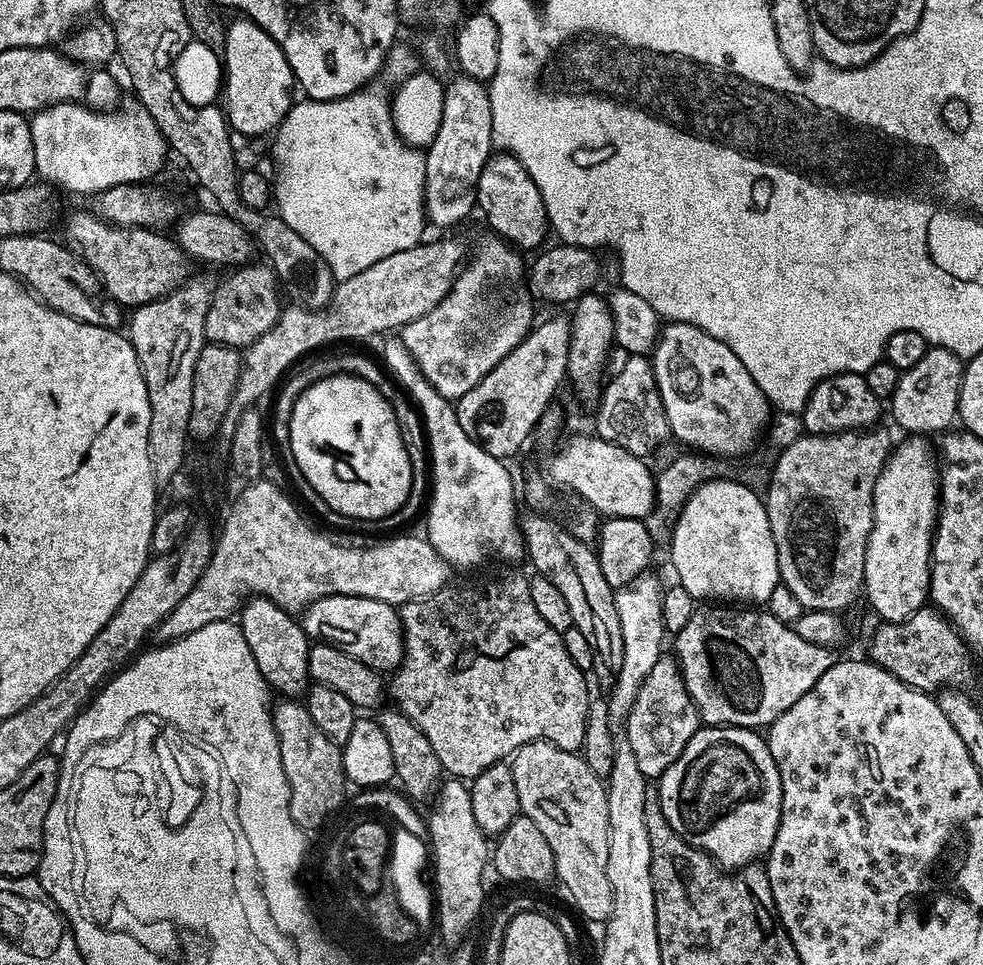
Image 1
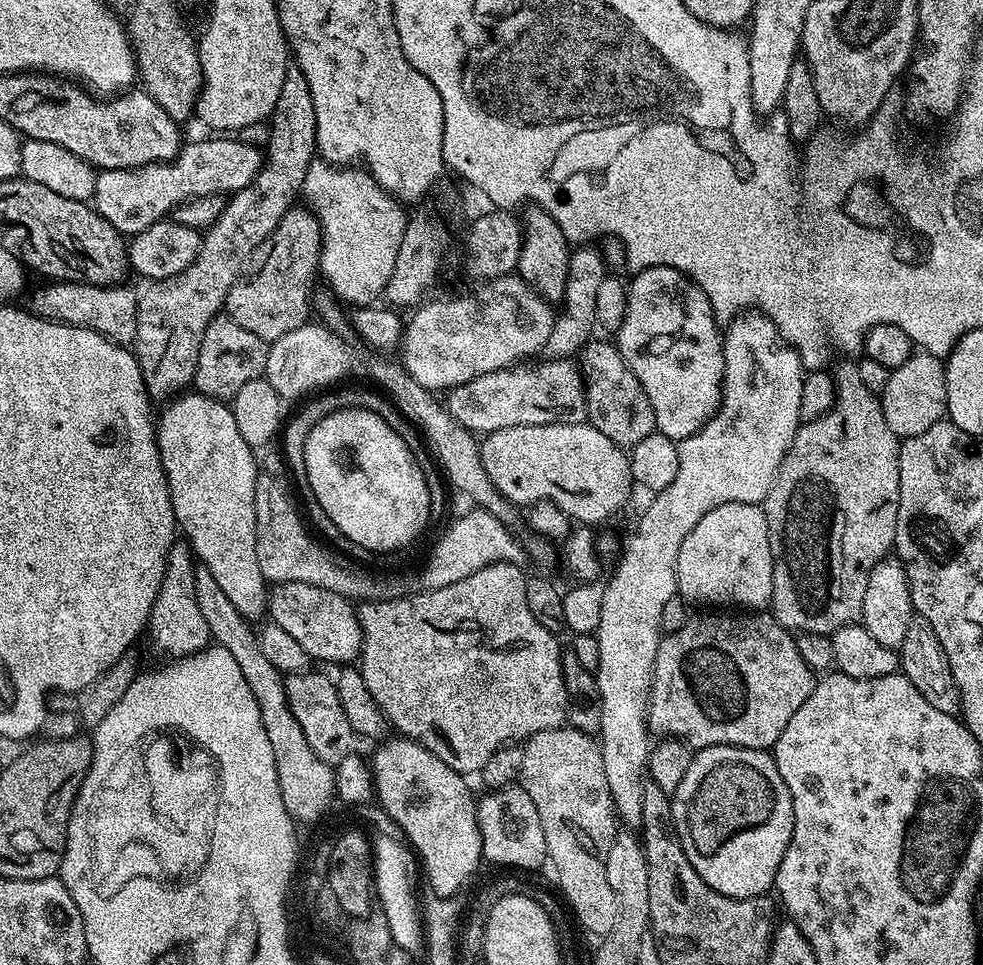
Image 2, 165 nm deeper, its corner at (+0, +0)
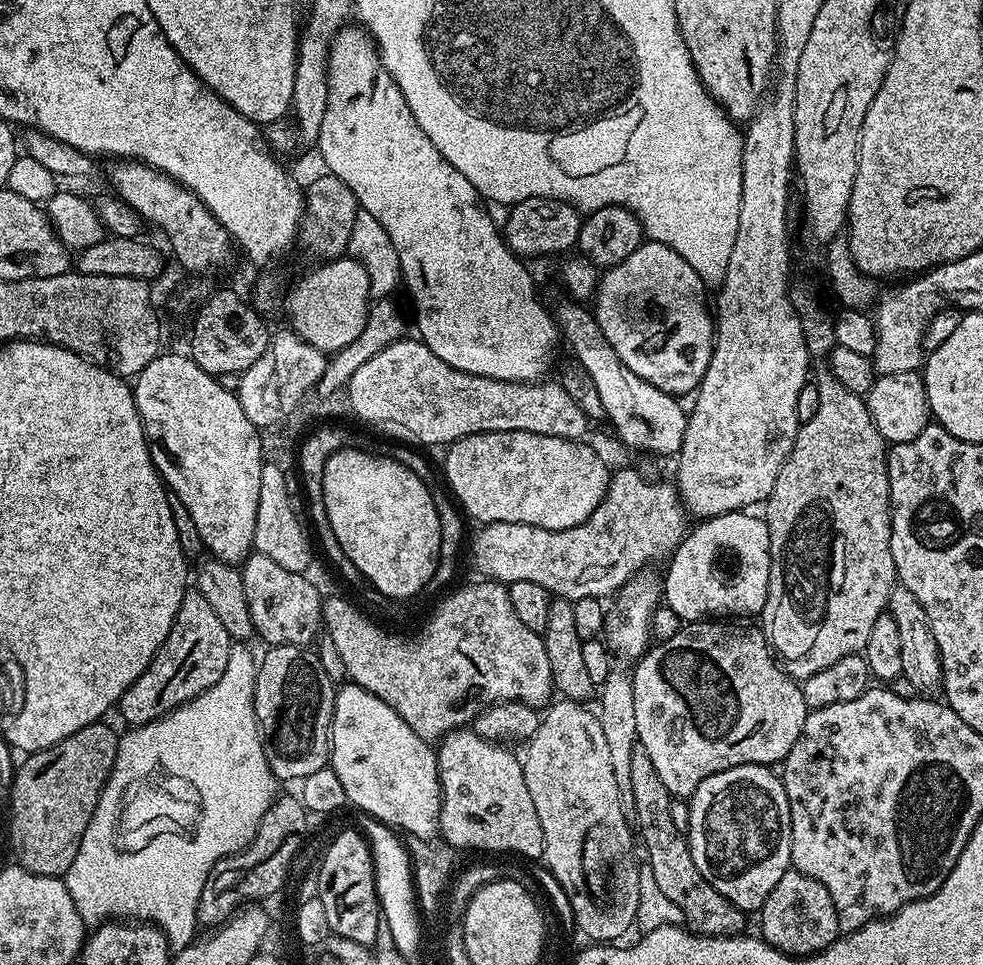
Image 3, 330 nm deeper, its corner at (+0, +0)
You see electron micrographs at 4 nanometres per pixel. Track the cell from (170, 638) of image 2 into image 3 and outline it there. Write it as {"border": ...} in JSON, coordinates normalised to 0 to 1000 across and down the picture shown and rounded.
{"border":[[[198,611],[188,612],[177,640],[177,649],[173,649],[173,657],[169,657],[169,665],[165,665],[157,678],[153,690],[149,690],[149,694],[144,694],[128,719],[124,719],[120,739],[127,746],[127,751],[141,752],[157,748],[190,725],[196,725],[201,719],[214,715],[214,711],[226,703],[230,686],[236,685],[237,670],[235,657],[219,638],[210,620],[205,620],[205,616]]]}

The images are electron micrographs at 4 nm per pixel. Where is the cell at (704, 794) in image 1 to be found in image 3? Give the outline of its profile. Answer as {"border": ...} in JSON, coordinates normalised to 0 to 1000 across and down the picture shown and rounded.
{"border":[[[756,792],[743,798],[734,798],[730,802],[722,802],[714,810],[710,810],[710,819],[700,829],[702,852],[699,867],[702,877],[702,889],[706,889],[706,897],[747,939],[751,939],[759,947],[772,946],[779,935],[783,922],[791,918],[791,910],[804,902],[806,894],[806,861],[804,860],[804,831],[800,827],[797,807],[789,804],[784,795],[776,792]]]}

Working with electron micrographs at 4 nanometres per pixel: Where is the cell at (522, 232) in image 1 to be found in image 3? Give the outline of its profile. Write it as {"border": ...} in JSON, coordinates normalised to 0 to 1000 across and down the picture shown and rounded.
{"border":[[[574,309],[564,326],[573,355],[582,360],[581,368],[592,379],[596,379],[596,388],[600,388],[600,396],[604,396],[604,404],[608,404],[608,412],[612,412],[612,425],[616,435],[623,438],[627,452],[639,464],[647,468],[664,468],[667,473],[687,474],[694,462],[694,454],[698,450],[700,427],[693,416],[681,406],[669,404],[669,400],[661,400],[629,367],[625,367],[625,359],[616,354],[616,346],[612,346],[612,338],[608,338],[606,324],[601,318],[581,309]]]}

